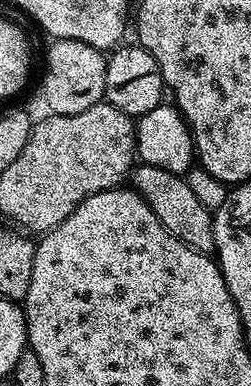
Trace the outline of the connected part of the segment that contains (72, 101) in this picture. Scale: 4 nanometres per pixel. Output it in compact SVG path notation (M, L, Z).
M54 39L51 44L46 51L46 72L42 75L42 99L50 106L47 108L55 115L71 115L84 113L84 109L103 102L107 56L75 39Z

